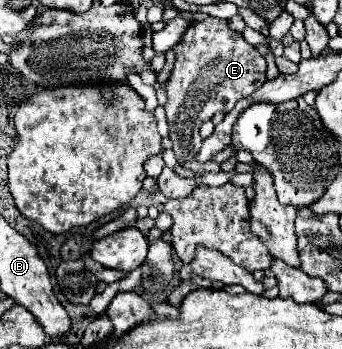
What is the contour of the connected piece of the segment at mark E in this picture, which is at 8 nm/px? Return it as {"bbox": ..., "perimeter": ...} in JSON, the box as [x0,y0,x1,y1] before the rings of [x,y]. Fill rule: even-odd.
{"bbox":[164,17,266,165],"perimeter":[[[216,17],[190,23],[182,41],[174,47],[174,53],[176,63],[166,85],[168,103],[164,109],[170,127],[168,137],[174,143],[172,151],[182,165],[184,161],[192,161],[196,157],[202,145],[198,129],[204,121],[212,119],[218,111],[232,111],[240,99],[250,97],[266,83],[266,61],[250,43],[242,39],[242,35],[232,33],[224,19]]]}

